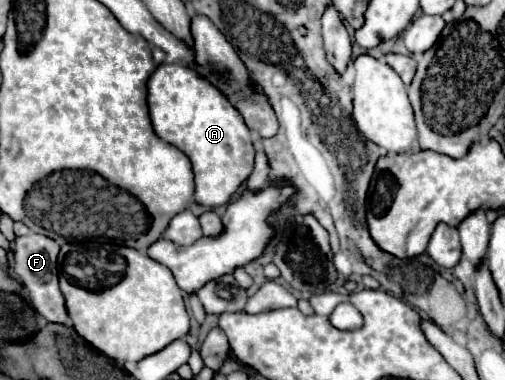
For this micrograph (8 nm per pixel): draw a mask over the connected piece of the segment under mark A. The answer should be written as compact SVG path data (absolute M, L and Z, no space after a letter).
M158 65L148 79L148 109L154 133L188 155L196 183L194 201L204 207L226 205L254 165L250 131L228 97L186 65Z

